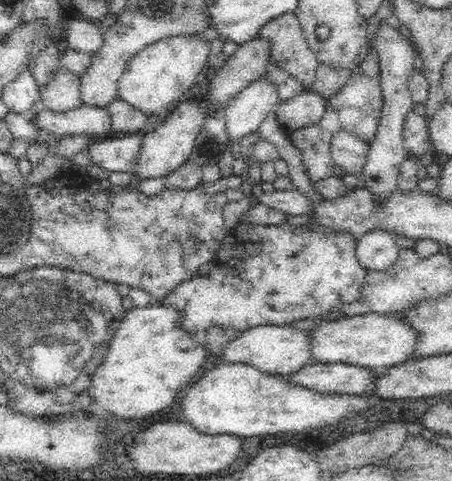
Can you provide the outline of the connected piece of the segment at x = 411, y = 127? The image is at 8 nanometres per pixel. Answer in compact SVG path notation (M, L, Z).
M410 111L403 129L403 148L407 157L422 157L431 154L433 145L427 132L426 117Z

